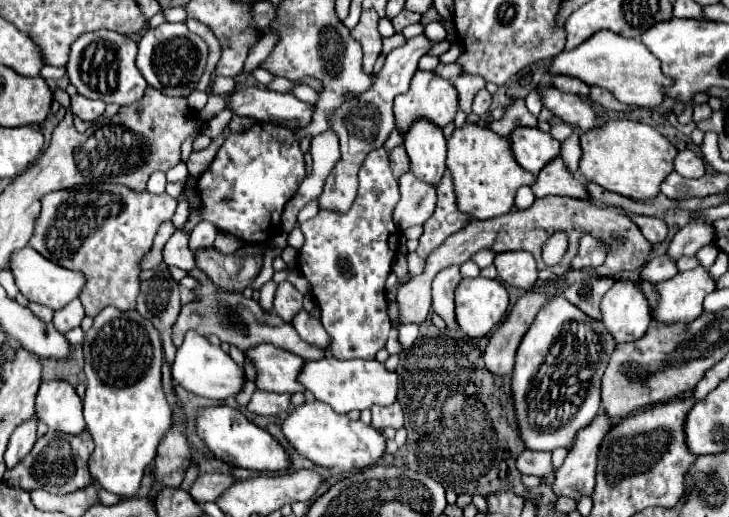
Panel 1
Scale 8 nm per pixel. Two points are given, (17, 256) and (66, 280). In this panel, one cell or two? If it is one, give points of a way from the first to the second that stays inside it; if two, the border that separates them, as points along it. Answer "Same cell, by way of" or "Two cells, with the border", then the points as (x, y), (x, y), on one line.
Same cell, by way of (46, 283)

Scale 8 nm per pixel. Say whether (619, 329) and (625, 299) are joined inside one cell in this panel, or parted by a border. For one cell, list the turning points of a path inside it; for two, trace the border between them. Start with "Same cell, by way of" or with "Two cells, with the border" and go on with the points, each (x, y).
Same cell, by way of (620, 317)

